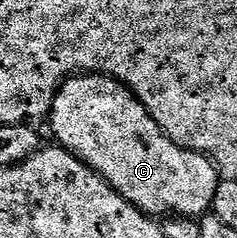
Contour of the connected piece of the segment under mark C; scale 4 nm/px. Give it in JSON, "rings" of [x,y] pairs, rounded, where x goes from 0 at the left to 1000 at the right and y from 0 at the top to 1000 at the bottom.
{"rings":[[[359,303],[283,328],[228,408],[207,513],[241,609],[384,697],[612,899],[835,924],[890,895],[928,761],[920,702],[865,647],[747,613],[519,345]]]}

